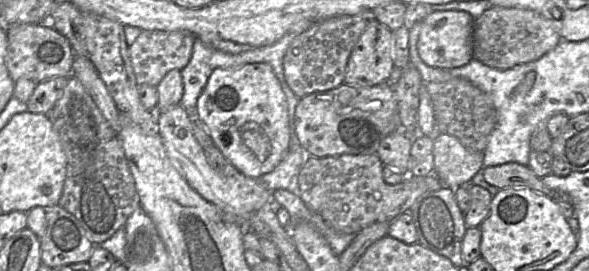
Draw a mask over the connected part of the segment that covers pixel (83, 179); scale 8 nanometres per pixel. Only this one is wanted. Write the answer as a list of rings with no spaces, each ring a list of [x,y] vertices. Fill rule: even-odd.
[[[73,74],[69,76],[62,96],[45,115],[59,135],[67,157],[66,178],[58,204],[75,216],[86,230],[91,242],[98,246],[111,238],[116,231],[124,228],[129,216],[141,207],[135,181],[118,133],[109,125],[81,81]]]

